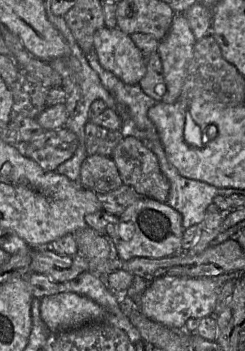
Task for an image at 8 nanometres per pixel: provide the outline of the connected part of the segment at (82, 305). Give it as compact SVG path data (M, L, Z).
M58 292L41 298L40 315L50 332L105 320L105 311L100 305L73 292Z

